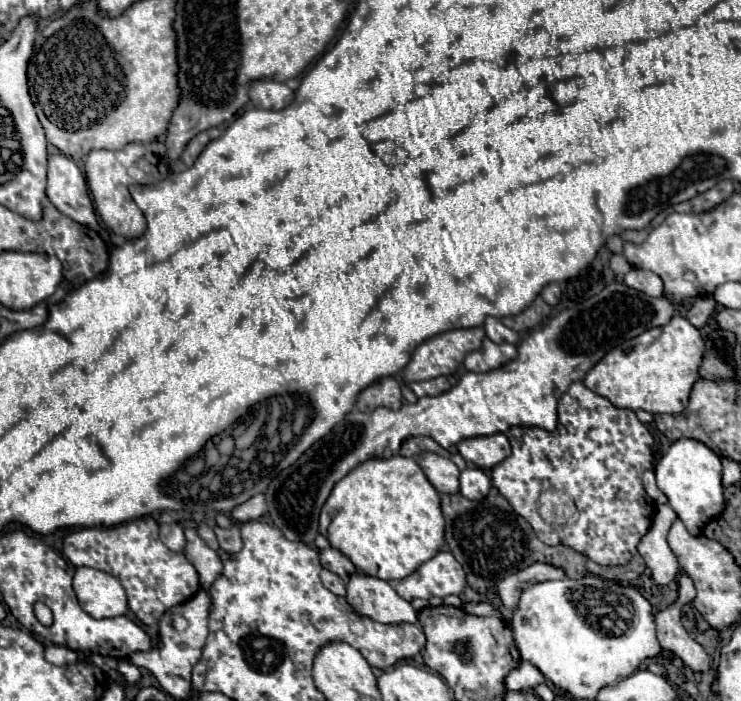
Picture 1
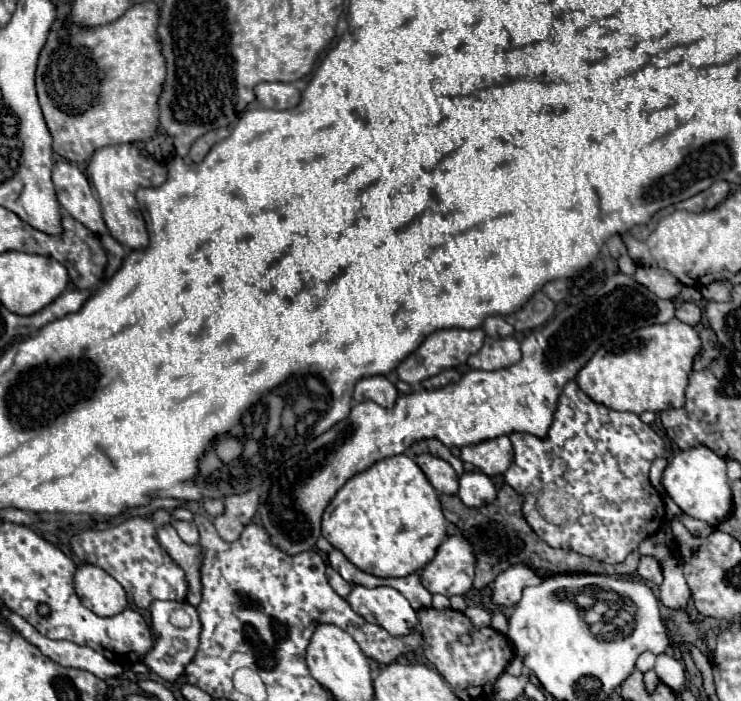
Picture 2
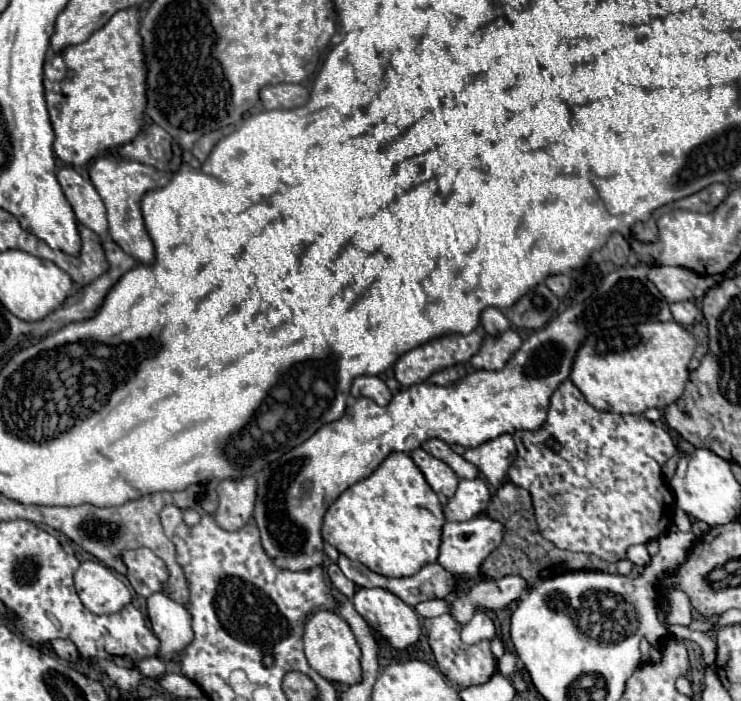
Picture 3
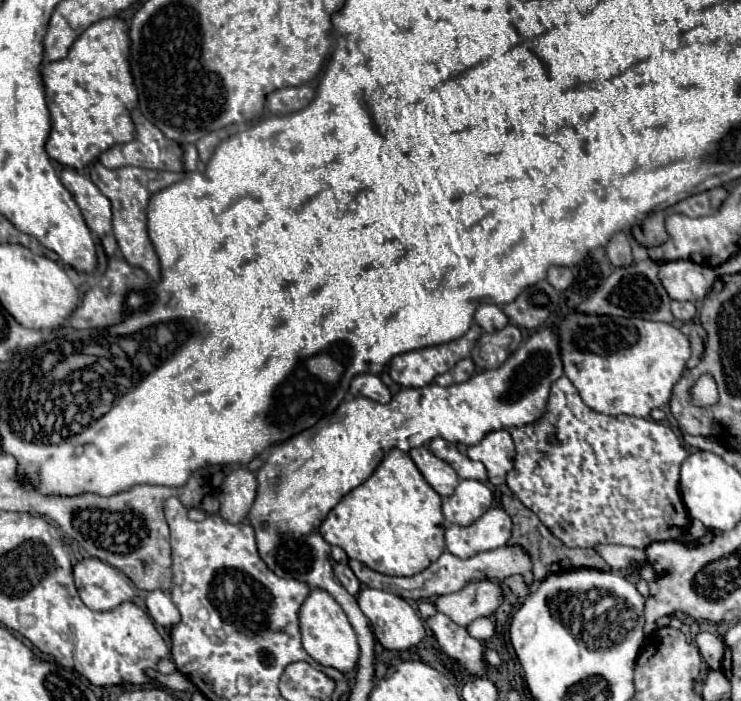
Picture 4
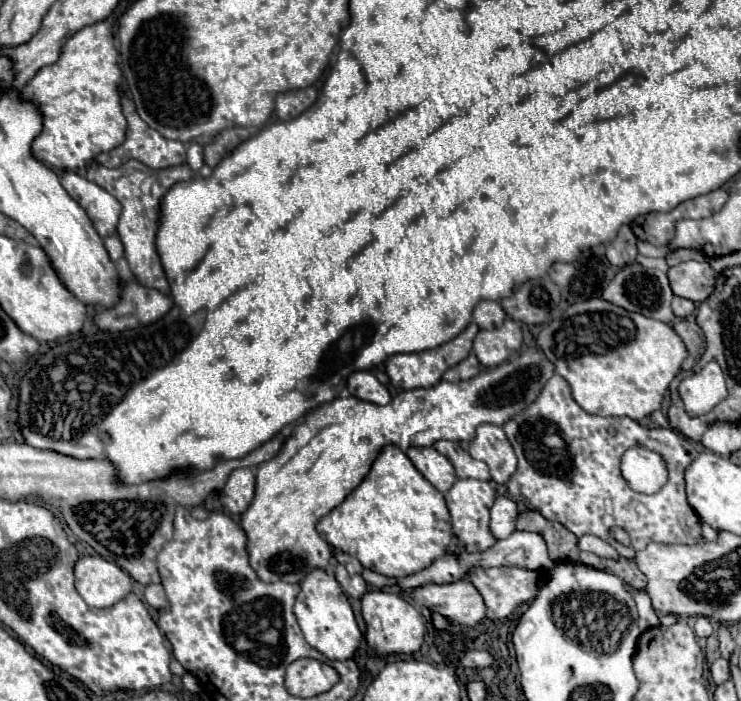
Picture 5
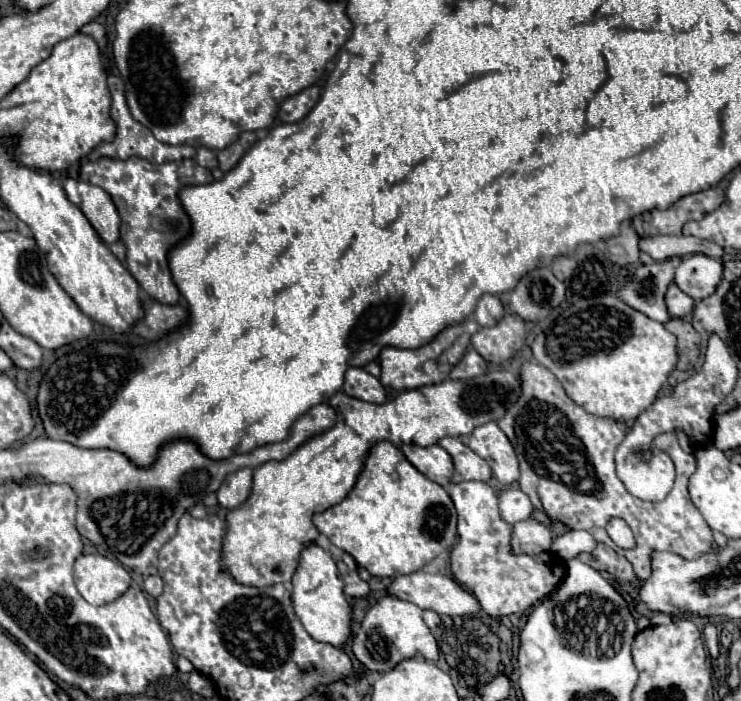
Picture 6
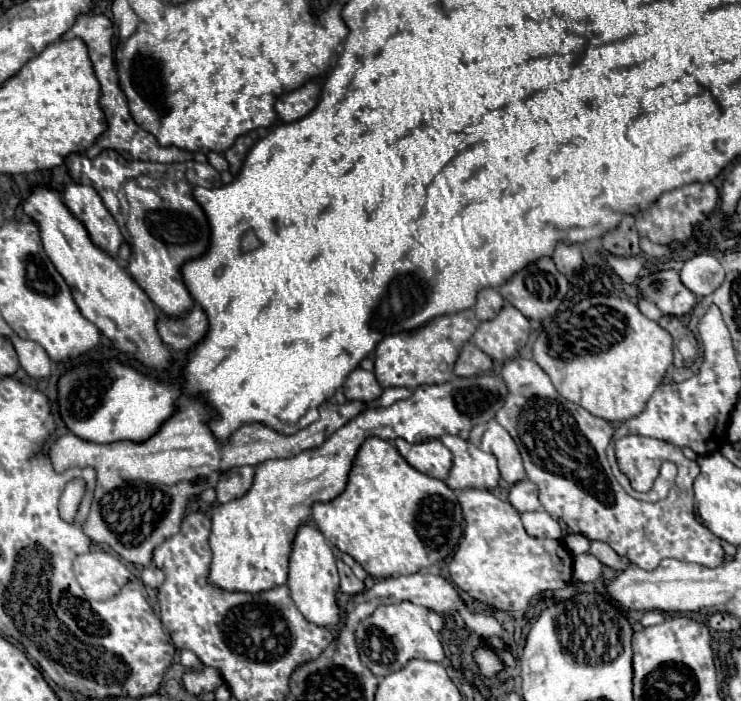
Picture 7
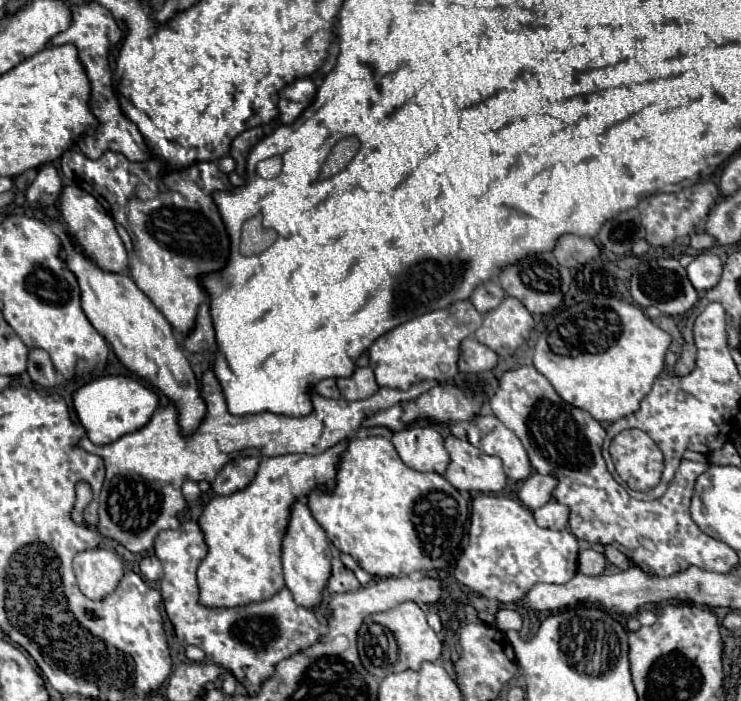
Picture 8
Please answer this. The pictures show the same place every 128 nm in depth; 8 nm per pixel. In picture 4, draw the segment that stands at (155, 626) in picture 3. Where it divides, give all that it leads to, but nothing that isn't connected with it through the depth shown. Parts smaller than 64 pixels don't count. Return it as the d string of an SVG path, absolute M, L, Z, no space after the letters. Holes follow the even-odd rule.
M152 590L146 594L146 606L148 606L148 614L152 616L152 620L164 628L170 628L174 624L178 624L180 614L178 608L174 606L174 602L170 600L170 594L164 590Z

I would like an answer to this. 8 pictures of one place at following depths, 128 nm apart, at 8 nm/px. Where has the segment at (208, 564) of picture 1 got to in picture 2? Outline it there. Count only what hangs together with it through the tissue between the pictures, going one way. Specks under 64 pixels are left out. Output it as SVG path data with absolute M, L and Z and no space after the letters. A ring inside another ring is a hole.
M162 526L158 528L158 542L166 550L166 554L184 570L186 582L188 582L188 594L186 602L192 606L198 606L202 596L202 584L200 584L200 546L188 546L180 540L180 536L174 536L176 530Z

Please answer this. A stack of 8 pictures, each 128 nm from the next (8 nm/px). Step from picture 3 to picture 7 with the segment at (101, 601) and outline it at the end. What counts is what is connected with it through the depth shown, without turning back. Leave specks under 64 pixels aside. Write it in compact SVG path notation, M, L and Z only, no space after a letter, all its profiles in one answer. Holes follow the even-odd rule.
M104 550L80 554L74 560L74 574L88 600L108 600L130 580L128 568Z

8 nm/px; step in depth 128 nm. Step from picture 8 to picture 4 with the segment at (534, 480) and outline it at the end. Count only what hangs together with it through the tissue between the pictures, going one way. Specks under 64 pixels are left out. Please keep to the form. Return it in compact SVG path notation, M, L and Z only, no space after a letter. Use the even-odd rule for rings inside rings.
M502 506L490 508L480 520L462 528L462 526L448 526L446 528L446 546L452 554L460 558L474 556L484 550L494 550L504 546L510 540L512 522Z

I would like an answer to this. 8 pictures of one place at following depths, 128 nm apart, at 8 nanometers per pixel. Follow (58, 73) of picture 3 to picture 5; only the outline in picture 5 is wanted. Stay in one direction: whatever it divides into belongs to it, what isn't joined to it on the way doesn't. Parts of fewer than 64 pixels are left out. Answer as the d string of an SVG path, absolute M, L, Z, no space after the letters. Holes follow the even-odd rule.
M96 22L92 26L82 28L76 32L60 52L60 58L54 64L48 64L36 72L36 76L22 88L20 98L34 102L34 106L42 114L42 132L32 142L32 156L46 166L60 168L60 170L80 170L100 152L110 152L112 148L124 142L126 134L126 120L120 108L120 82L122 70L118 66L118 52L114 48L112 26L108 22Z

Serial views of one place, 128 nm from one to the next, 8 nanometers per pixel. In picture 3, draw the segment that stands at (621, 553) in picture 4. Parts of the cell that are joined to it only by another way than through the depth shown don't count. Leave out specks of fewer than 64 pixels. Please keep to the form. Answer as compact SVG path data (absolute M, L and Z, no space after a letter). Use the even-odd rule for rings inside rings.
M630 546L626 552L626 560L630 560L634 566L646 566L650 562L650 554L646 546Z

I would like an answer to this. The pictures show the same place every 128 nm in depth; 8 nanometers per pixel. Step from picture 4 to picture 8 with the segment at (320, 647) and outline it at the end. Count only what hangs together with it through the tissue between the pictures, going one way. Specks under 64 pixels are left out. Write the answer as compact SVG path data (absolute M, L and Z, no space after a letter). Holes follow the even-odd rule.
M302 500L294 502L292 512L290 512L290 522L282 538L282 568L284 568L286 586L300 606L314 608L320 604L322 590L330 576L330 558L332 554L330 554L330 546L328 546L322 526L314 520L314 516L310 514L308 506Z

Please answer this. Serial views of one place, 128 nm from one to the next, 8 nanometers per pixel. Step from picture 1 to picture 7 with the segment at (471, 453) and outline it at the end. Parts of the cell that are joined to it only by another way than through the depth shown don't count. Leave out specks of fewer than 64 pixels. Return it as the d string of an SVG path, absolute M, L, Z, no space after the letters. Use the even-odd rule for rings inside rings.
M496 420L474 426L470 430L468 442L472 442L480 450L490 452L498 458L498 468L506 482L516 484L526 478L526 470L522 466L522 458L518 454L516 442L508 434L508 430L504 426L500 426Z

